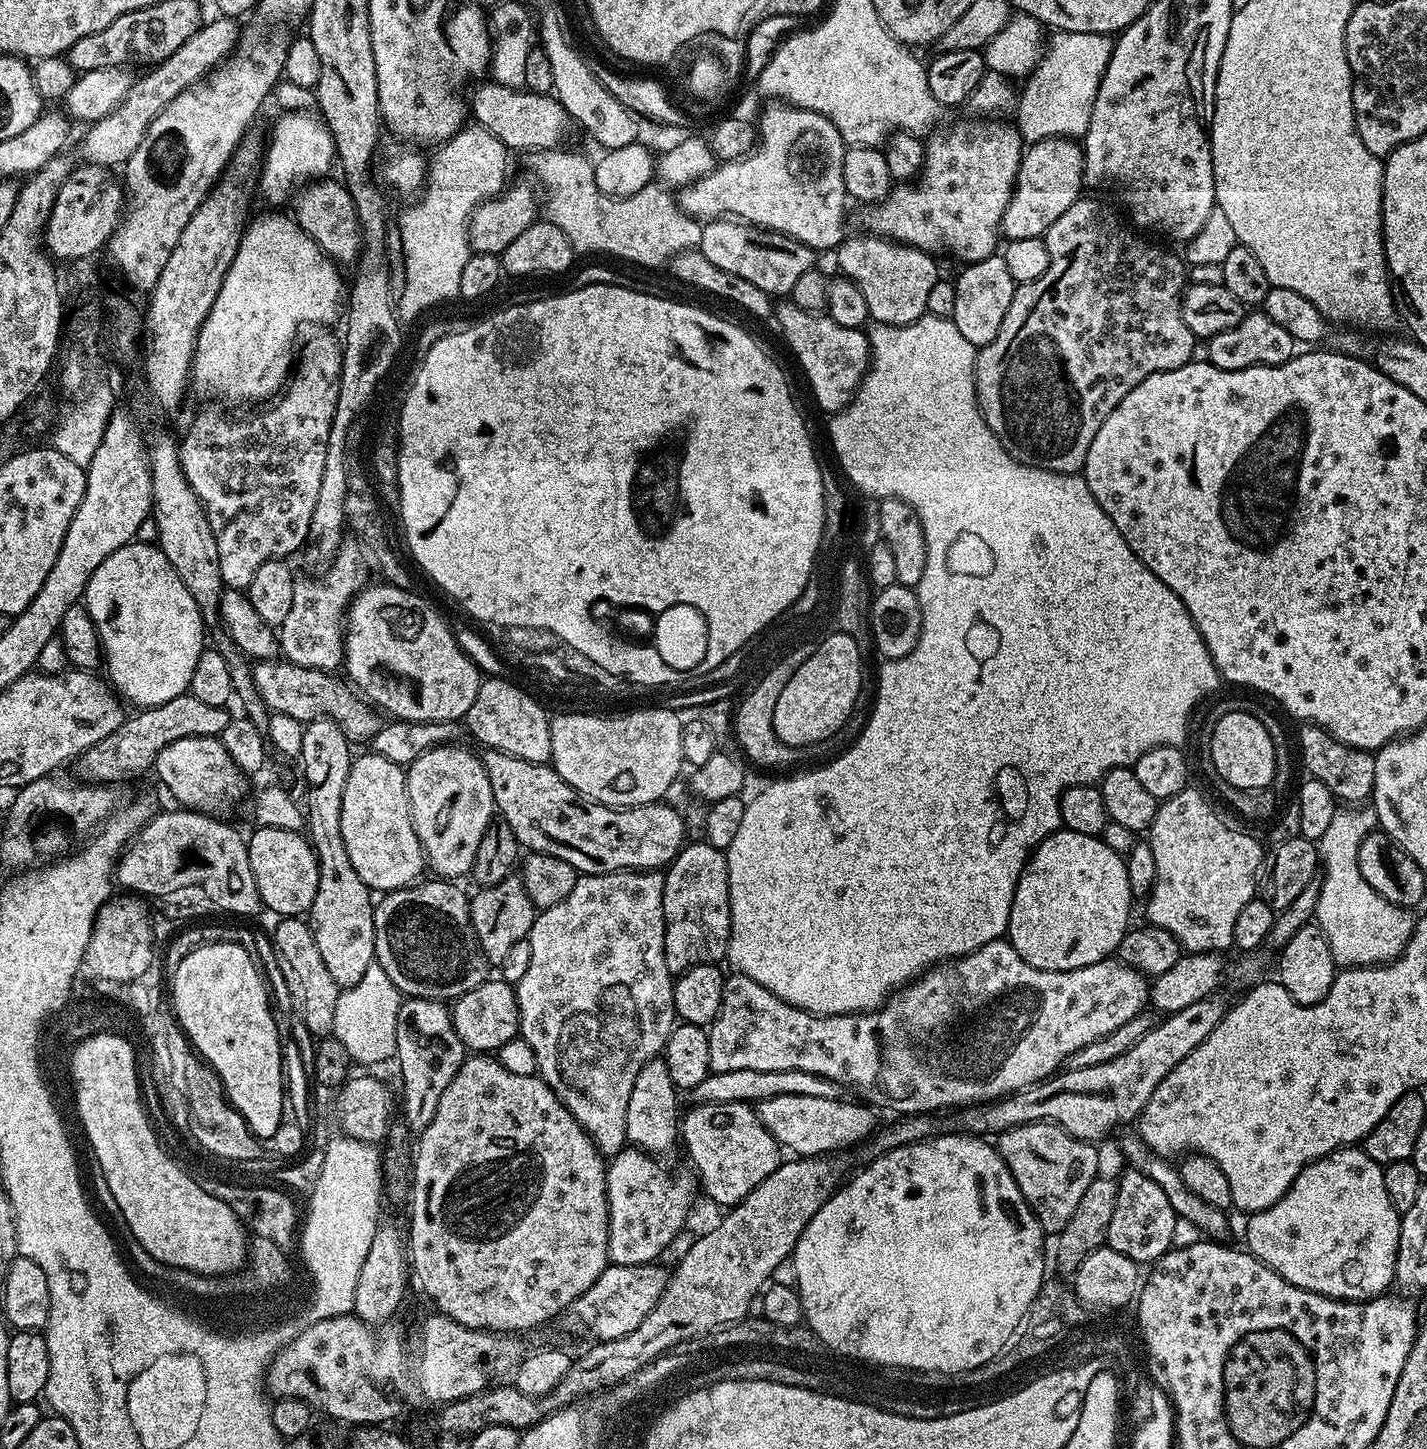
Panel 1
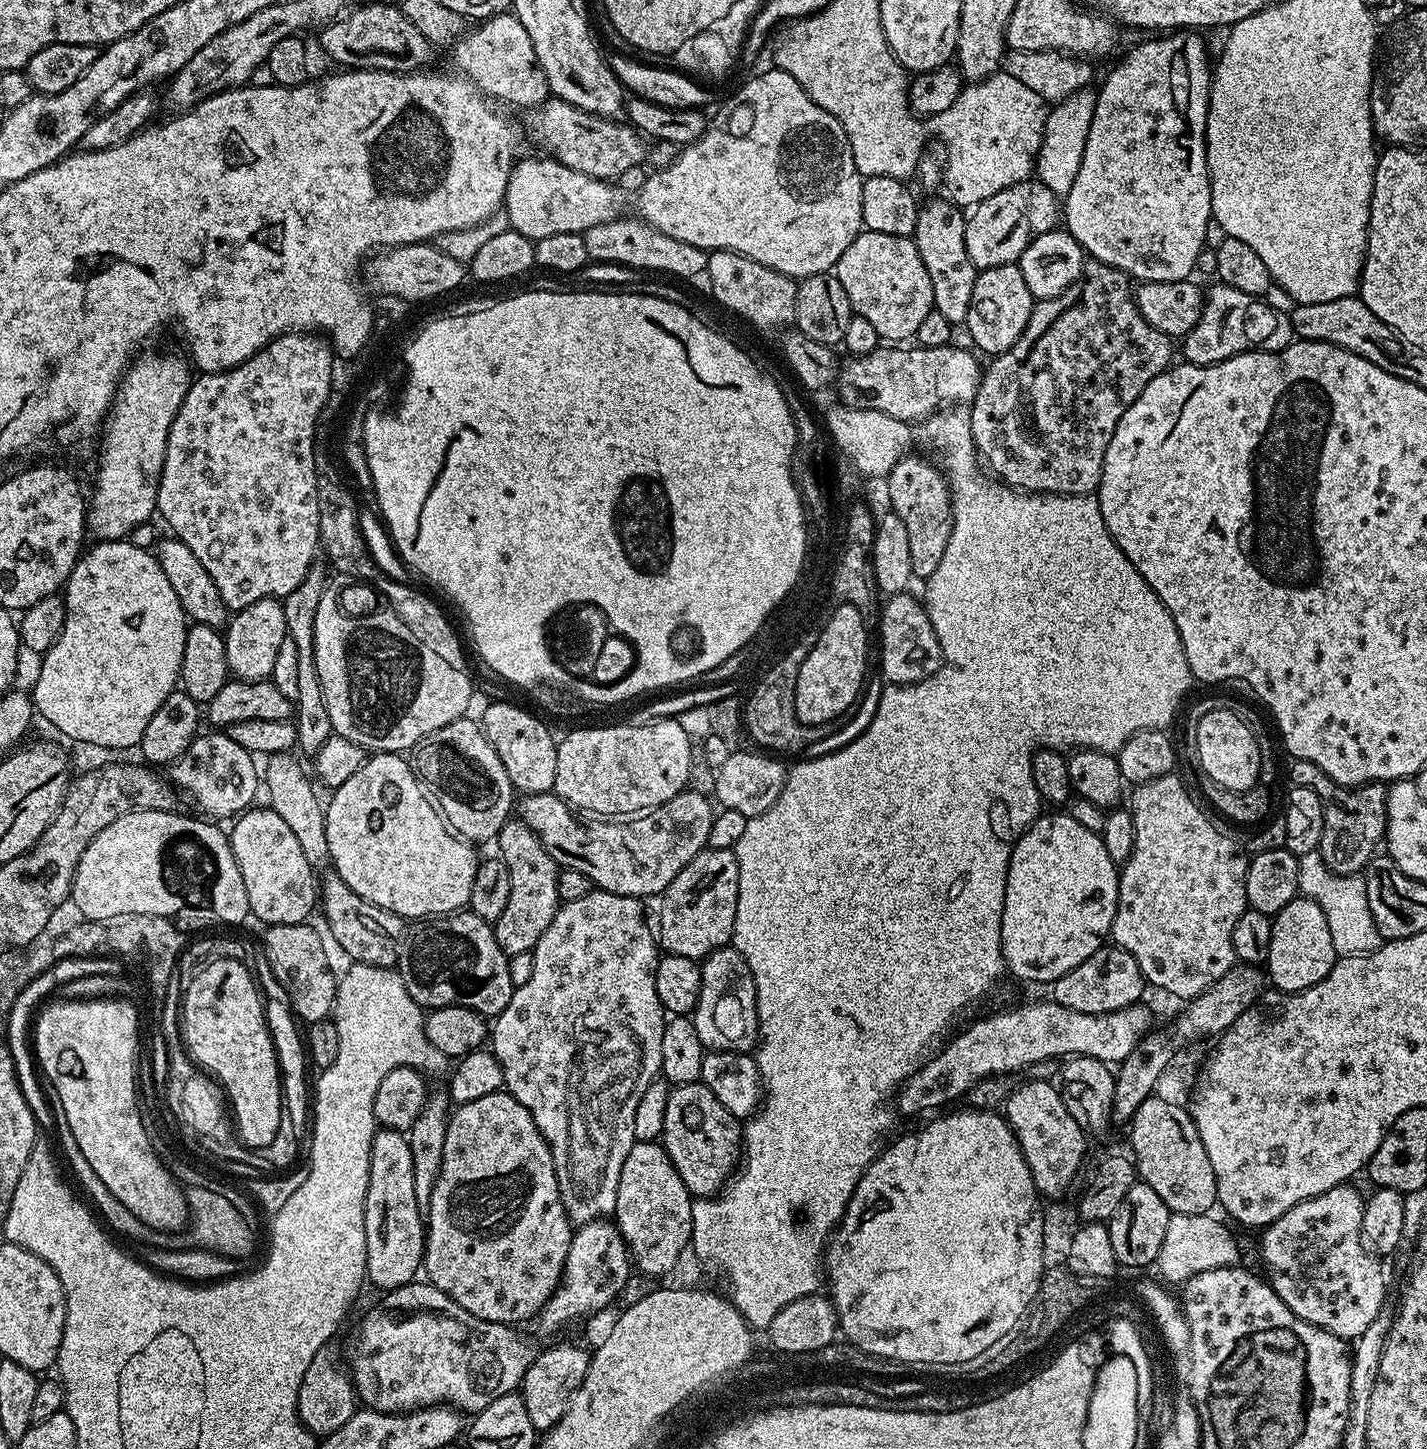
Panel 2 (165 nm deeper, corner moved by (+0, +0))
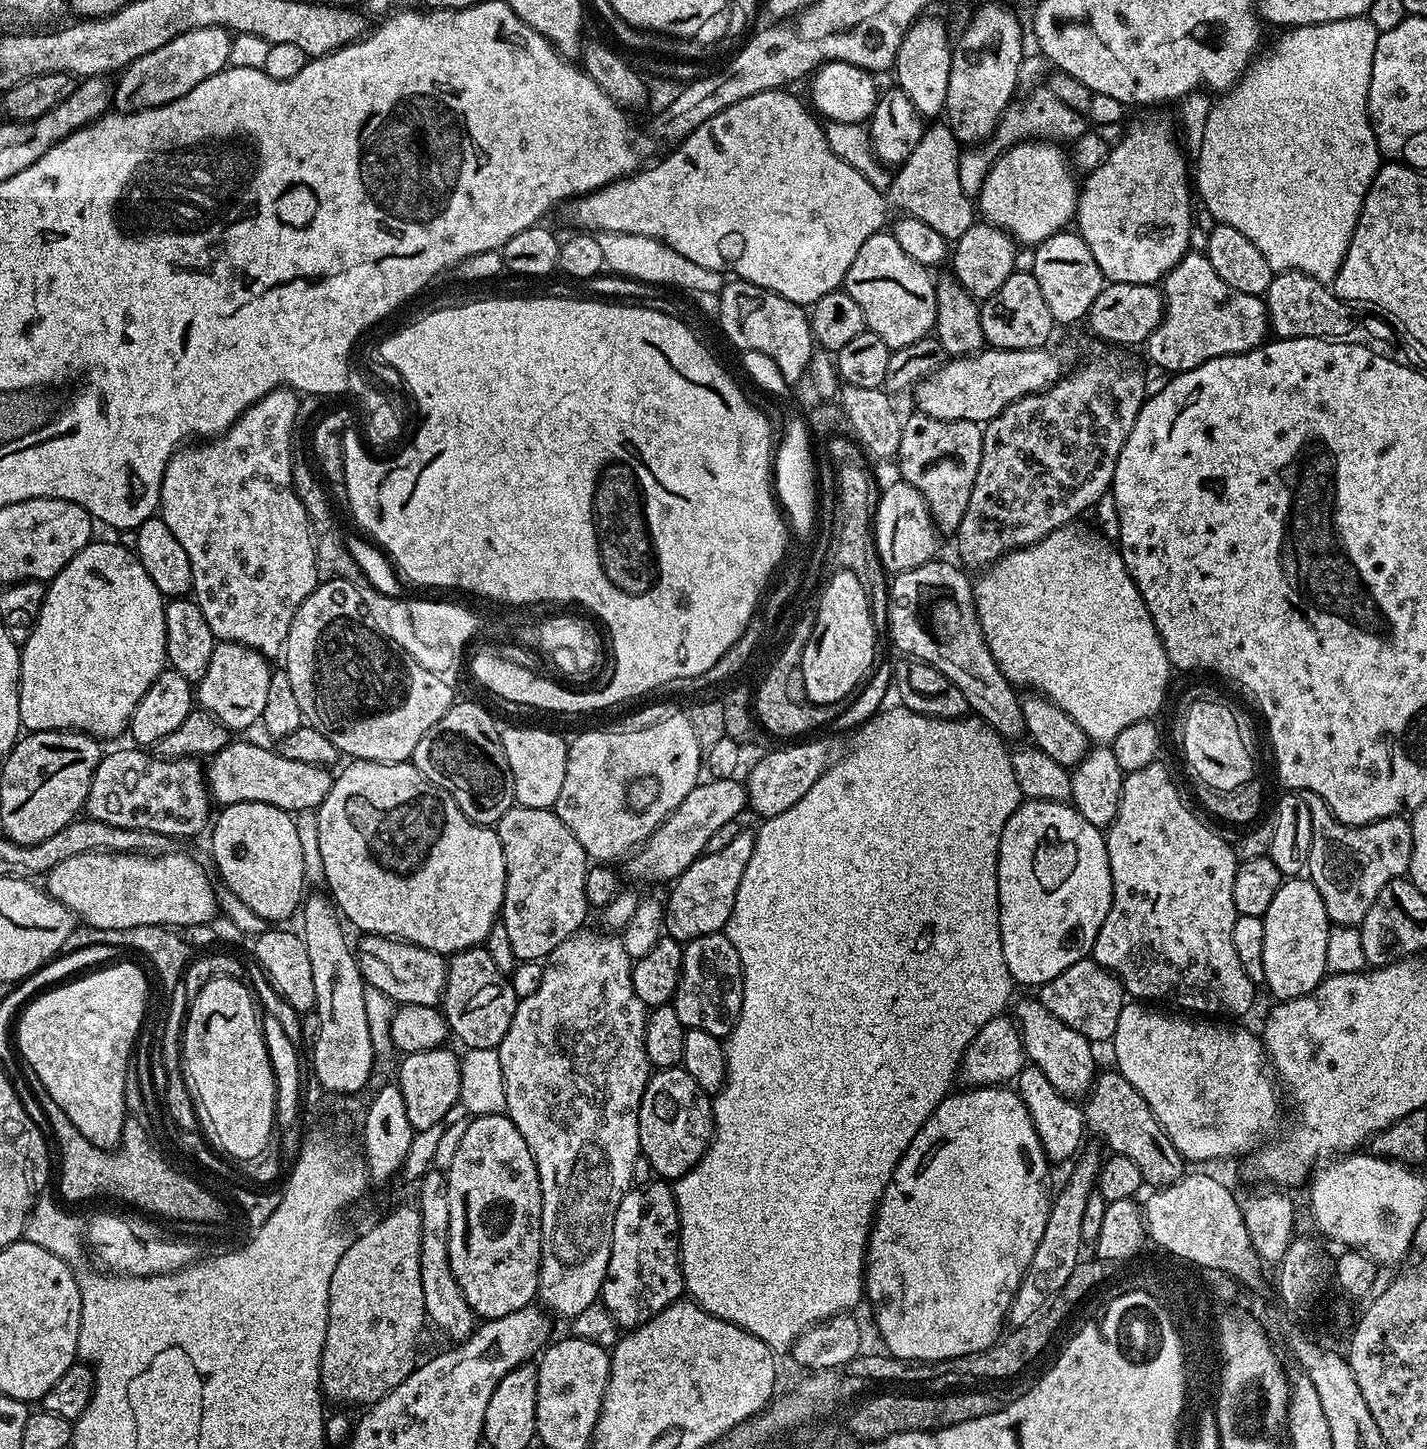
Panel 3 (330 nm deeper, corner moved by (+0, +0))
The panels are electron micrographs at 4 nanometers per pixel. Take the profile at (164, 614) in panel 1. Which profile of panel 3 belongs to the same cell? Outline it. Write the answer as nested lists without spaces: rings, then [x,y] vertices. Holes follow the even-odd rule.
[[[89,542],[83,550],[74,554],[71,562],[53,580],[47,581],[46,598],[42,602],[42,610],[38,614],[34,630],[28,641],[20,648],[20,722],[29,733],[75,730],[86,732],[97,738],[116,736],[120,731],[123,733],[132,720],[134,706],[138,706],[142,694],[150,690],[154,678],[158,678],[158,674],[166,667],[168,655],[166,654],[166,618],[164,617],[165,596],[160,593],[158,586],[154,586],[150,574],[146,574],[135,551],[126,549],[117,542],[96,543]]]

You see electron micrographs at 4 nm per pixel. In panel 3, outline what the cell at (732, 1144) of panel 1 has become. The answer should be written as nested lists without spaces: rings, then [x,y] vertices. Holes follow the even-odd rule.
[[[683,1066],[661,1068],[649,1075],[638,1110],[638,1138],[641,1157],[648,1159],[657,1177],[675,1182],[704,1156],[714,1139],[712,1101]]]

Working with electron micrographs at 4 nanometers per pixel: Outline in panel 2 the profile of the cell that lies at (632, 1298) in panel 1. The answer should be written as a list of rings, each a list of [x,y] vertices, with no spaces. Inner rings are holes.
[[[413,1282],[401,1288],[385,1291],[381,1296],[384,1297],[381,1298],[380,1304],[374,1305],[365,1314],[364,1321],[361,1322],[360,1329],[357,1330],[356,1337],[352,1340],[350,1375],[352,1384],[356,1388],[359,1403],[364,1408],[372,1408],[376,1412],[412,1412],[415,1408],[431,1408],[434,1404],[442,1404],[451,1406],[464,1414],[477,1414],[490,1406],[495,1399],[501,1398],[503,1395],[515,1393],[519,1389],[520,1383],[524,1380],[526,1370],[532,1365],[534,1358],[538,1355],[537,1349],[532,1349],[531,1342],[526,1337],[519,1336],[516,1333],[517,1329],[513,1325],[483,1320],[474,1314],[470,1314],[470,1310],[462,1310],[462,1306],[458,1306],[458,1302],[454,1302],[454,1298],[450,1298],[445,1292],[435,1288],[433,1284]]]

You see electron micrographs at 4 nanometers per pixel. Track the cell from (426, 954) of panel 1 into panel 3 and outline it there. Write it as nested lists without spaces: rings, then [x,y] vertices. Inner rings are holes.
[[[484,946],[467,948],[447,957],[448,977],[444,987],[442,1011],[448,1021],[448,1031],[469,1048],[500,1047],[506,1030],[514,1018],[518,997],[514,994],[511,979],[494,964]]]

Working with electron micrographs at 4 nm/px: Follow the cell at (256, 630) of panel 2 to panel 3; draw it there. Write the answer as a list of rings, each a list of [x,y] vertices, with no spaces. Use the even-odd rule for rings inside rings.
[[[221,640],[214,646],[214,654],[210,654],[210,666],[206,666],[206,674],[198,681],[194,688],[194,696],[199,707],[209,712],[219,724],[224,724],[229,733],[240,734],[243,728],[260,724],[262,710],[266,710],[266,697],[270,690],[270,678],[274,668],[270,666],[269,657],[263,656],[261,652],[255,652],[253,648],[247,648],[241,644],[235,644],[229,640]]]

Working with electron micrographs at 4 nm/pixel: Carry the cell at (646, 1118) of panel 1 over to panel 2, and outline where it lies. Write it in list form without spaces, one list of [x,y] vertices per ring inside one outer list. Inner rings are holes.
[[[641,1139],[626,1154],[622,1178],[618,1178],[614,1223],[620,1229],[637,1273],[660,1278],[671,1274],[682,1250],[692,1242],[693,1199],[682,1178],[678,1178],[678,1170],[674,1170],[663,1143],[651,1144]]]

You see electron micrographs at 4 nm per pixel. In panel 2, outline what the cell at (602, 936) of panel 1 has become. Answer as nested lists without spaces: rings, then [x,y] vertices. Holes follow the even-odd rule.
[[[599,890],[587,892],[582,898],[563,901],[560,909],[554,914],[554,922],[546,926],[546,934],[538,938],[536,947],[531,951],[534,958],[534,974],[530,974],[530,979],[525,984],[514,989],[506,1010],[502,1010],[490,1024],[490,1051],[500,1063],[504,1075],[503,1087],[518,1102],[522,1102],[522,1106],[528,1108],[542,1138],[548,1143],[558,1178],[562,1206],[569,1220],[576,1226],[589,1224],[591,1220],[603,1220],[615,1213],[618,1178],[622,1178],[622,1162],[626,1162],[626,1154],[630,1154],[630,1150],[638,1143],[636,1115],[640,1112],[640,1103],[643,1102],[652,1079],[661,1075],[662,1034],[666,1013],[660,1005],[656,989],[658,940],[653,929],[652,932],[648,929],[648,924],[644,921],[644,908],[640,904],[643,903],[637,897]]]

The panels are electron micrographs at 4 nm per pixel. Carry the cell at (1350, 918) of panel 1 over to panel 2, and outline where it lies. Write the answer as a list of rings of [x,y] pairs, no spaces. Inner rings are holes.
[[[1319,851],[1299,857],[1299,895],[1307,896],[1326,914],[1326,926],[1330,926],[1330,942],[1340,956],[1364,956],[1380,947],[1382,937],[1370,912],[1370,898],[1366,898],[1366,882],[1363,875],[1343,876],[1334,874],[1320,856]]]

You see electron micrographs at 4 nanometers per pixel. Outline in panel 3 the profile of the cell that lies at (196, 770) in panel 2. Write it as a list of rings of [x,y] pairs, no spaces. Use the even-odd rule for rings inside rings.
[[[136,746],[131,747],[120,748],[109,756],[108,753],[101,755],[88,791],[87,815],[93,816],[98,822],[110,822],[110,826],[157,832],[173,838],[196,836],[204,827],[205,831],[209,827],[210,817],[214,812],[214,801],[208,790],[205,765],[196,758],[166,760],[151,751],[141,750]]]

